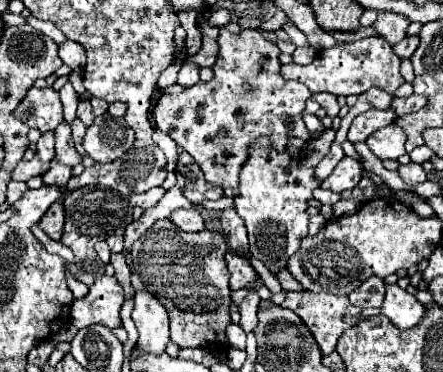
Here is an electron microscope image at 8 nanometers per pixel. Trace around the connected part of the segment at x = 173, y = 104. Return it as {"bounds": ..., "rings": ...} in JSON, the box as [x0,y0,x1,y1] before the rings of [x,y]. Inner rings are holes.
{"bounds":[153,28,311,190],"rings":[[[221,28],[217,42],[219,42],[219,54],[217,54],[217,62],[213,64],[213,80],[197,82],[195,86],[185,88],[181,94],[161,96],[153,110],[153,118],[161,132],[169,134],[181,150],[185,150],[189,156],[193,156],[193,160],[199,164],[199,168],[203,170],[209,184],[235,190],[239,186],[241,166],[245,164],[245,158],[249,158],[251,142],[255,142],[261,136],[267,136],[273,142],[275,150],[285,150],[285,144],[289,138],[289,130],[285,124],[287,116],[293,118],[293,122],[295,122],[295,136],[299,136],[305,142],[311,140],[311,134],[309,134],[309,130],[303,122],[303,114],[301,114],[305,110],[305,102],[309,100],[311,92],[301,82],[293,82],[293,80],[287,80],[281,76],[281,72],[279,72],[281,70],[281,62],[279,62],[281,50],[275,42],[271,42],[263,36],[263,28],[243,30],[241,34]]]}

